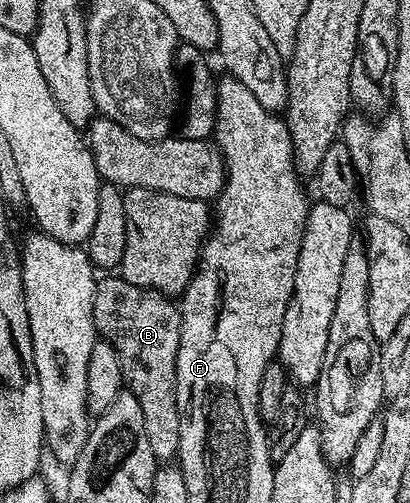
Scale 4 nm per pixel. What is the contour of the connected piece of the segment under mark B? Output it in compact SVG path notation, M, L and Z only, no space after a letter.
M107 274L95 286L93 298L93 322L95 331L102 339L108 340L117 350L117 358L121 362L123 382L126 391L137 398L141 406L141 414L145 418L145 438L149 438L149 446L153 450L156 461L167 462L179 450L181 434L181 418L177 414L177 394L175 393L175 367L177 366L177 350L181 338L181 308L172 297L166 296L152 288L133 286L119 274Z

